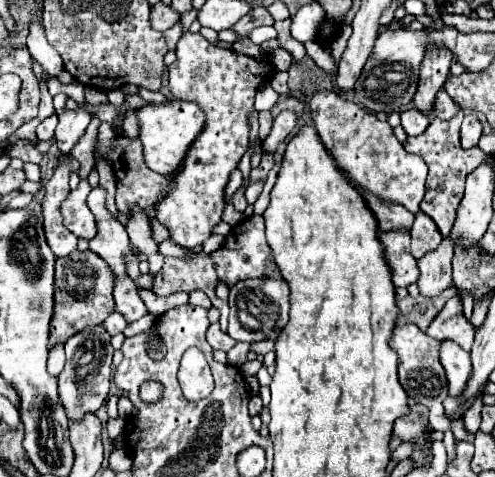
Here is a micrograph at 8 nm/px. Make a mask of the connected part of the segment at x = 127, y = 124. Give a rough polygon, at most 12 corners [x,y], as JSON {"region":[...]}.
{"region":[[130,111],[122,123],[130,139],[138,137],[140,121],[136,111]]}

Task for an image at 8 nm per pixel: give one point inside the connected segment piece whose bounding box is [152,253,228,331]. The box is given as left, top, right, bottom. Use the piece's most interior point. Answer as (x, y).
(199, 273)

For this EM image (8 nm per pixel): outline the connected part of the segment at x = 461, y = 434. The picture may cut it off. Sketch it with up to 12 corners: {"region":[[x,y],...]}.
{"region":[[462,420],[451,423],[451,431],[457,441],[473,442],[474,434],[468,433]]}

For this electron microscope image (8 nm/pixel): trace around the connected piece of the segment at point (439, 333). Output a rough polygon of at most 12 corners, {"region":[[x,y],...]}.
{"region":[[452,297],[426,335],[470,351],[474,325]]}

